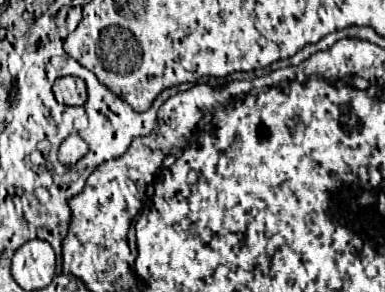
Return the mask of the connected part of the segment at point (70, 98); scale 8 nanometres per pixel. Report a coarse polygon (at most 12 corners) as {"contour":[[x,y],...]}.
{"contour":[[59,77],[53,85],[55,99],[63,105],[87,101],[85,81]]}

